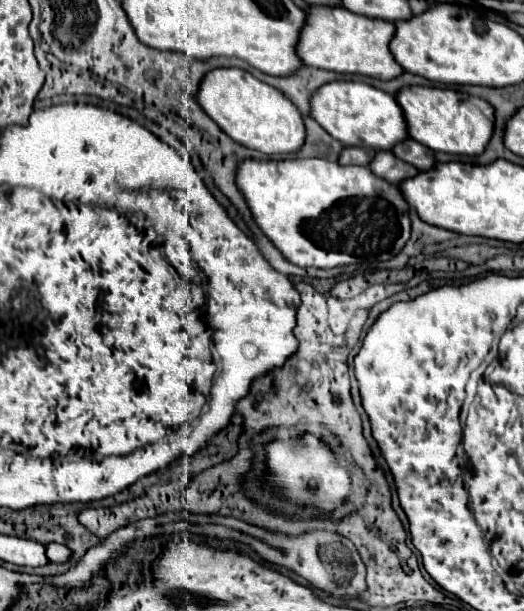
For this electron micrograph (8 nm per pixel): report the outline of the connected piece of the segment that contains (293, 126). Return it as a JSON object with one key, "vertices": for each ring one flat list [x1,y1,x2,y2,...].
{"vertices":[[218,68,212,70,204,76,204,80,200,82,200,90,198,90,198,102,204,108,204,112,216,120,216,124,238,144,258,150,262,154,294,154,304,146,306,140,306,128,304,128,304,120,302,114,298,112,298,108,274,86,260,82,258,78,254,78,250,72,240,70,240,68]]}

